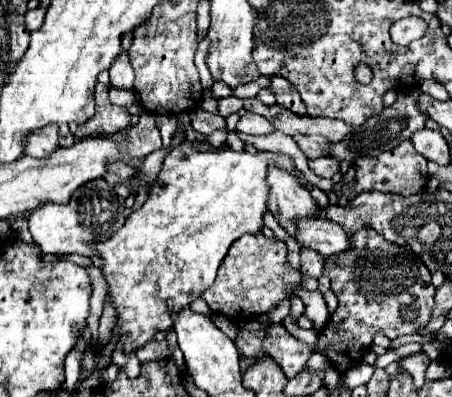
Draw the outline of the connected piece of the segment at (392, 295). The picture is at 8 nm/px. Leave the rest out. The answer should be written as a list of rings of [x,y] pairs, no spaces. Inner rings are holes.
[[[359,229],[353,235],[353,245],[345,253],[325,257],[323,275],[329,277],[331,291],[337,295],[339,307],[331,313],[315,345],[307,345],[295,339],[281,323],[267,325],[263,329],[263,351],[279,363],[289,379],[305,369],[307,359],[315,351],[323,353],[343,377],[351,369],[353,361],[361,363],[363,349],[371,347],[377,333],[397,339],[401,335],[417,333],[431,319],[435,287],[431,283],[429,269],[415,253],[385,241],[379,233],[373,233],[373,229]]]

